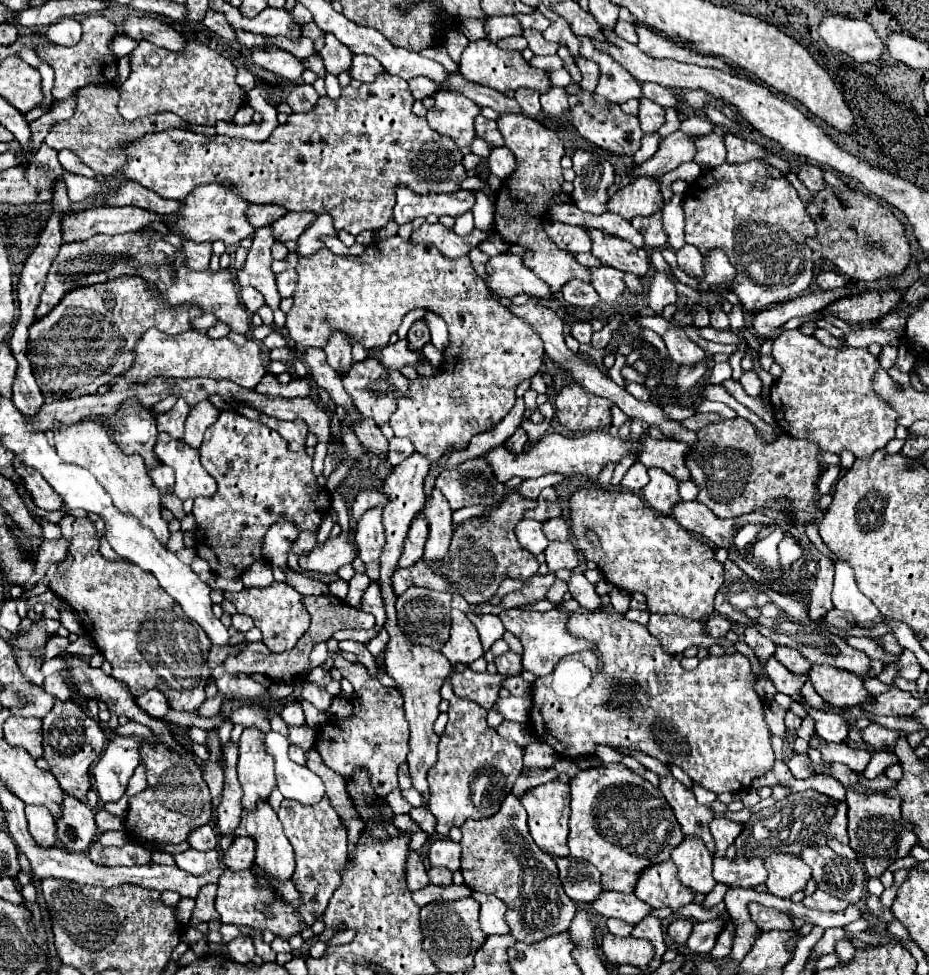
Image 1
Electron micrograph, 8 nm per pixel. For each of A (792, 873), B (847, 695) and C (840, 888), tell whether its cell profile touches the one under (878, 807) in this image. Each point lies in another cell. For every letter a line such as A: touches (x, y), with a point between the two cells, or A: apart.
A: apart
B: apart
C: touches (863, 867)

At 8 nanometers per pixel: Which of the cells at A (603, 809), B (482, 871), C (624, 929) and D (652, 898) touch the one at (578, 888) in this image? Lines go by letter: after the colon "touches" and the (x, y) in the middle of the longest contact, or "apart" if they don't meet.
A: touches (592, 865)
B: touches (561, 881)
C: apart
D: apart

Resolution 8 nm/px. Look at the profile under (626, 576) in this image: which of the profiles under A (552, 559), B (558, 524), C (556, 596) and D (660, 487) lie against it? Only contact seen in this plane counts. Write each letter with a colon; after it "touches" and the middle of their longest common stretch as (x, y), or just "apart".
A: touches (574, 544)
B: touches (569, 529)
C: apart
D: touches (652, 507)

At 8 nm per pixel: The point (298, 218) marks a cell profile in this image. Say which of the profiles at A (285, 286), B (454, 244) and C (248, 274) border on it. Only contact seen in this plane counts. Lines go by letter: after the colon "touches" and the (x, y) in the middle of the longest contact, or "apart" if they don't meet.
A: apart
B: apart
C: touches (272, 233)

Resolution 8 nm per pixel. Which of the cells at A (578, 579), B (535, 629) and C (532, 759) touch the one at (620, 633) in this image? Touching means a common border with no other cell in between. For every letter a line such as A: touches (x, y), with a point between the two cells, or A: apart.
A: touches (590, 611)
B: touches (574, 652)
C: touches (549, 745)

